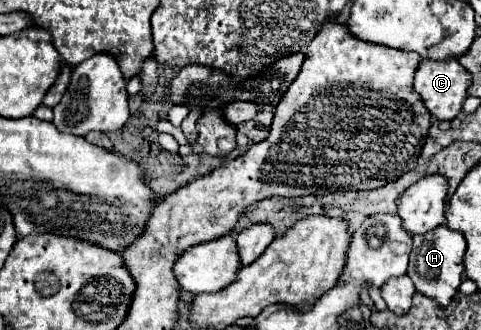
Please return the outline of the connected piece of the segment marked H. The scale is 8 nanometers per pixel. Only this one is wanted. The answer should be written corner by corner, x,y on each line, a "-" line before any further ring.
439,225
435,227
435,231
429,231
427,235
413,237
413,249
411,249
407,275
413,279
415,289
419,293
433,299
439,307
447,307
461,285
461,275
465,271
463,255
465,255
463,235
459,235
459,231
451,231
445,225

